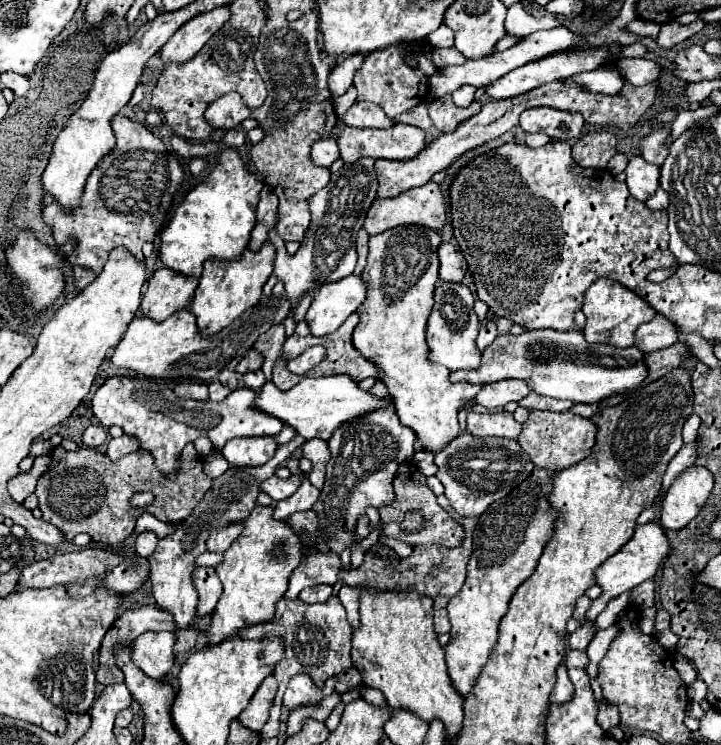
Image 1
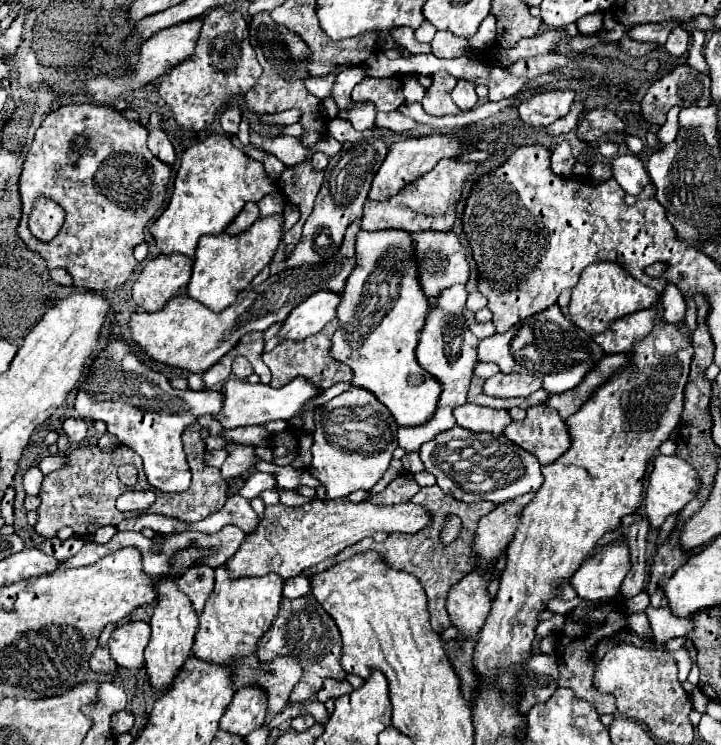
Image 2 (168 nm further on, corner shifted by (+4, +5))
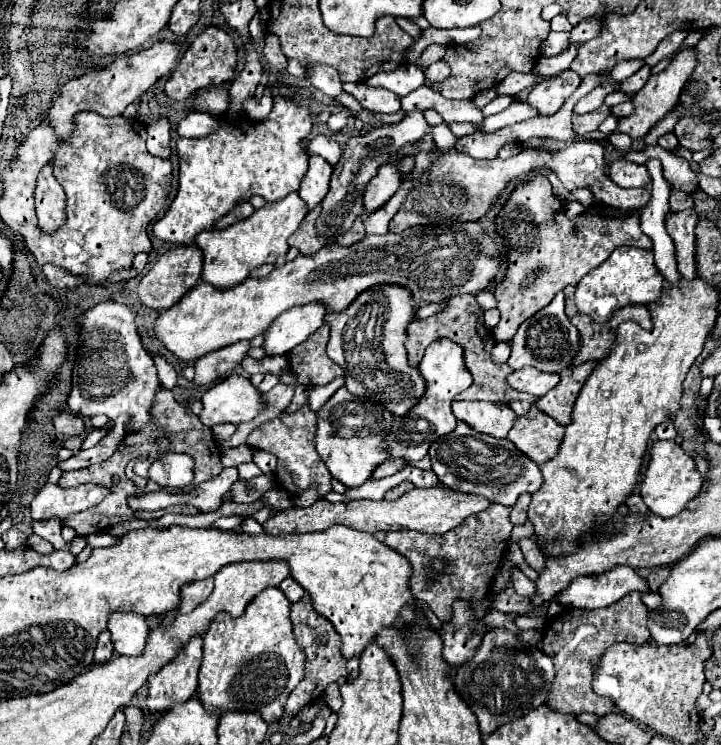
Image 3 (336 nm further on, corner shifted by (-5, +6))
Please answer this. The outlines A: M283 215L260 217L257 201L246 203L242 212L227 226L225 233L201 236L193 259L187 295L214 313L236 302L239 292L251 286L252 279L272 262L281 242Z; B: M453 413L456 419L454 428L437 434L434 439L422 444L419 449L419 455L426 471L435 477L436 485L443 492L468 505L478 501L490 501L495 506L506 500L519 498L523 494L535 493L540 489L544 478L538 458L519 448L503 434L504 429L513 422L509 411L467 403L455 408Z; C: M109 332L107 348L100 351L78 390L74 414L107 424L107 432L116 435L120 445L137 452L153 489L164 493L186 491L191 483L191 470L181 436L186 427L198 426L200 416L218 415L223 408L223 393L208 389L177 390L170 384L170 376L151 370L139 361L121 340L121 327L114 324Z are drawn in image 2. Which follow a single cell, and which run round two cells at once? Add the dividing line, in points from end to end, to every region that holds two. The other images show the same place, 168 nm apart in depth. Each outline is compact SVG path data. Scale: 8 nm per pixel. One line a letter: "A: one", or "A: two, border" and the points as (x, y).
A: two, border (261, 217), (242, 233), (236, 235), (225, 233)
B: two, border (456, 425), (466, 427), (475, 432), (488, 431), (495, 435), (502, 434)
C: one

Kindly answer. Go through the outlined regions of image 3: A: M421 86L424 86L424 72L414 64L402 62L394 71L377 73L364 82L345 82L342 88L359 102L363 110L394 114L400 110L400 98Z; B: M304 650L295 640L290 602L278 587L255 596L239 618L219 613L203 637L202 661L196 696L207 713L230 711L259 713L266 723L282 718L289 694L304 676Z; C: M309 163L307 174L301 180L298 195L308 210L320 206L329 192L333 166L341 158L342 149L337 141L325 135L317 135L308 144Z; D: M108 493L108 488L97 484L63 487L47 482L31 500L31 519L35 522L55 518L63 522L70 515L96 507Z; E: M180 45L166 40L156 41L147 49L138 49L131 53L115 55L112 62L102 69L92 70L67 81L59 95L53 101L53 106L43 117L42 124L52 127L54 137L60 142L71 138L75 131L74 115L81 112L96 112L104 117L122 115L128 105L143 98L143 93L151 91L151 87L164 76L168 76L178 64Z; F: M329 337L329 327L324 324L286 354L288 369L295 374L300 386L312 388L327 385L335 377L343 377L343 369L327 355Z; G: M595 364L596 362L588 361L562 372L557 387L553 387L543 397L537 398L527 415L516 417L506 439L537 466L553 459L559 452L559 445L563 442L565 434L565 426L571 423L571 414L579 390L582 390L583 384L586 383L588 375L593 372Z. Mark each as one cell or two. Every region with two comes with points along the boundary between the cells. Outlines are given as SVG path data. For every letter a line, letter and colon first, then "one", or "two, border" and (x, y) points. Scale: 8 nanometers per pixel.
A: two, border (363, 83), (383, 86), (391, 90), (399, 98)
B: one
C: two, border (309, 155), (319, 154), (332, 166)
D: one
E: one
F: one
G: two, border (534, 403), (540, 410), (564, 426)

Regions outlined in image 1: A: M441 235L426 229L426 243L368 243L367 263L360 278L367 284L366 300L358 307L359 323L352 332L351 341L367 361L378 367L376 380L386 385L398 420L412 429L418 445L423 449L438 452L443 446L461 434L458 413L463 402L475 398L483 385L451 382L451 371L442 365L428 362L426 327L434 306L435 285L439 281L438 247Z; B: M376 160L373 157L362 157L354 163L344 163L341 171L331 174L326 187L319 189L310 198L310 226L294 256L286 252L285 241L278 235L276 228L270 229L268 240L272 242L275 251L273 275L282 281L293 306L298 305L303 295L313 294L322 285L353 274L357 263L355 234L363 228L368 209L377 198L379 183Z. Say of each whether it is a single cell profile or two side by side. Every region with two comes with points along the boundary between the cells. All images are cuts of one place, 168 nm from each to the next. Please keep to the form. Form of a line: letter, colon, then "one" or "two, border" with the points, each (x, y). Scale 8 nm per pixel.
A: one
B: one

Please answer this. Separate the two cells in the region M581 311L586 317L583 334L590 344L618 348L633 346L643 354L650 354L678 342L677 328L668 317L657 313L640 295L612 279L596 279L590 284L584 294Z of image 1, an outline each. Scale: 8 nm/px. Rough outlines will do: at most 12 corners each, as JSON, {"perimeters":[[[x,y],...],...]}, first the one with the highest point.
{"perimeters":[[[596,279],[581,307],[590,344],[627,348],[657,312],[612,279]],[[665,315],[635,329],[633,348],[643,354],[678,342]]]}

